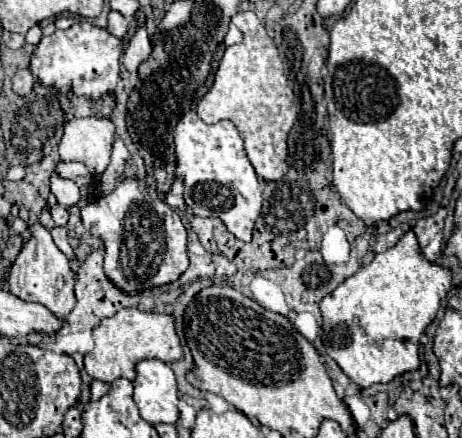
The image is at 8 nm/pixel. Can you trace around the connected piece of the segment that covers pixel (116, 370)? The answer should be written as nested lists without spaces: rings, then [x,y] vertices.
[[[121,309],[113,317],[107,317],[93,329],[95,347],[93,351],[85,353],[85,371],[103,383],[113,383],[115,379],[123,377],[133,381],[135,379],[135,365],[143,359],[159,359],[163,363],[171,363],[183,359],[181,343],[175,333],[175,323],[171,315],[161,313],[143,313],[139,309]]]

